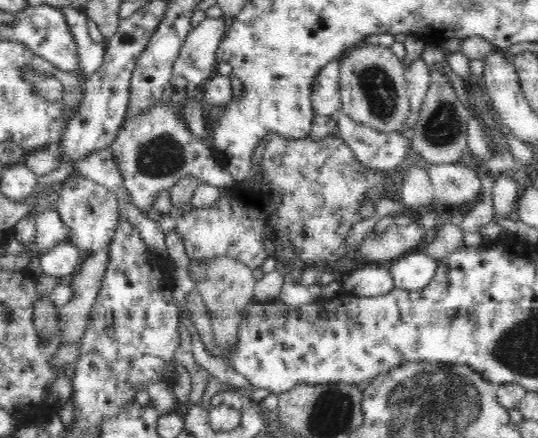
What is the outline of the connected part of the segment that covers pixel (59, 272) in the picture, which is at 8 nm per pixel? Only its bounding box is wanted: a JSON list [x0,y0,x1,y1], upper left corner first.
[39,242,80,277]

